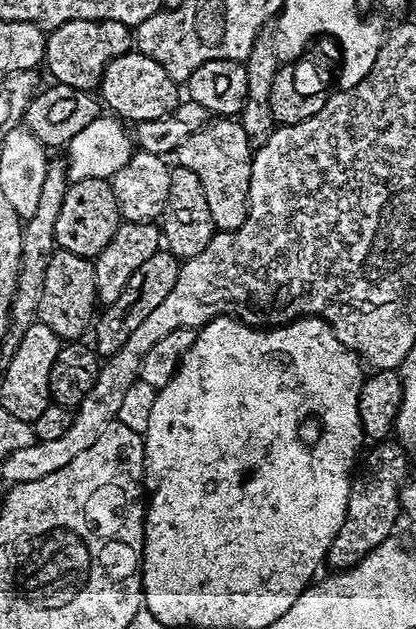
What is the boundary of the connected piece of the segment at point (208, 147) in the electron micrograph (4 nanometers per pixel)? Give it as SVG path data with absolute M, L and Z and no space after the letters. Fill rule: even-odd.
M216 118L187 136L176 148L174 159L179 167L198 174L198 182L202 184L206 196L206 206L210 208L212 221L217 224L248 217L248 179L252 173L253 155L248 135L239 119Z

